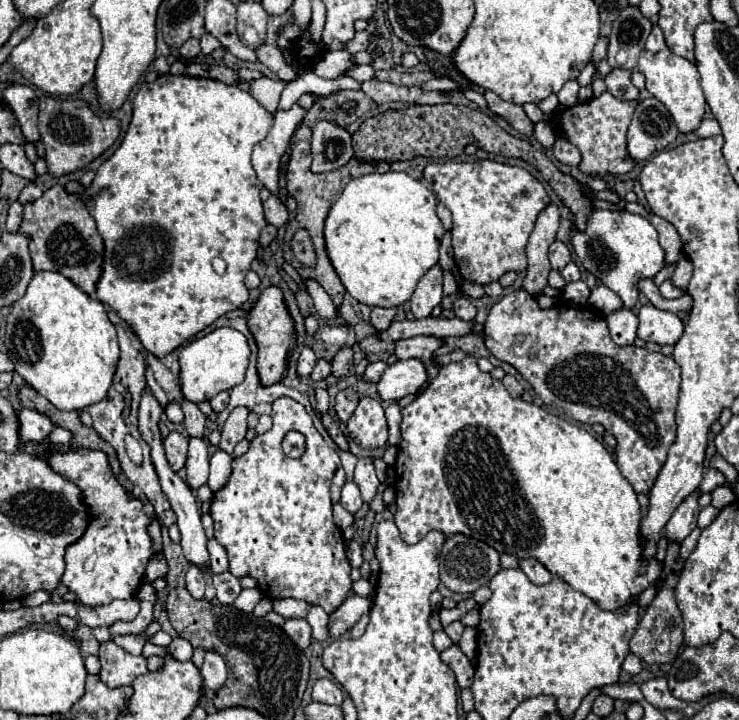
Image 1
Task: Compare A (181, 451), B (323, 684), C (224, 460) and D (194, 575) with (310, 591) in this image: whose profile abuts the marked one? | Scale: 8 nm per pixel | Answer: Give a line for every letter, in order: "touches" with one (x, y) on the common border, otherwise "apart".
A: apart
B: apart
C: touches (228, 477)
D: apart

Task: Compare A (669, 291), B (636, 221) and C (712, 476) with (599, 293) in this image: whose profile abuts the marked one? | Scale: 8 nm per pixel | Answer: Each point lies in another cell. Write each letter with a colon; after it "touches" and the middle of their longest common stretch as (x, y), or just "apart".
A: apart
B: touches (613, 291)
C: apart

